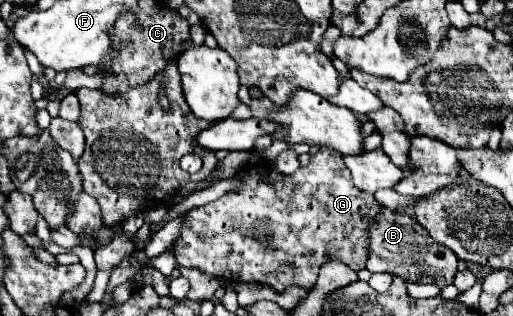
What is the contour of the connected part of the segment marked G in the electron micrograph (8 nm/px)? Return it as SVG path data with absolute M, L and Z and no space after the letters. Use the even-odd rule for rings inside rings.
M320 148L312 154L306 166L300 166L292 174L280 174L268 164L248 164L238 172L240 186L222 198L192 208L182 224L178 238L174 240L174 256L180 266L198 268L210 276L226 278L234 282L264 284L282 292L290 286L300 286L310 290L316 284L318 270L324 262L340 260L352 270L362 270L368 260L368 224L380 210L380 204L368 200L350 178L348 168L338 152L328 152Z

